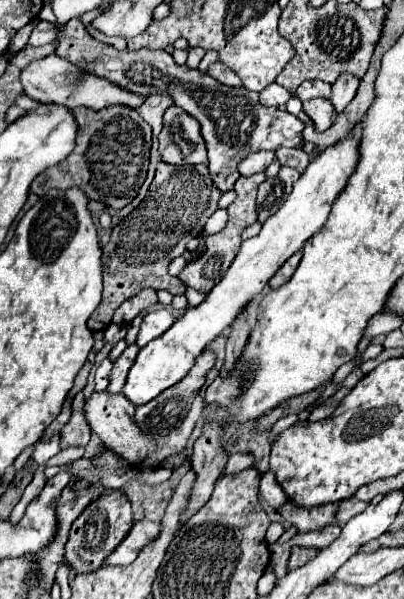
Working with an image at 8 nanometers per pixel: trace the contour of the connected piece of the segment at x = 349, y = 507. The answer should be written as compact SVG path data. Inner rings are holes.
M355 497L343 501L343 503L339 505L339 511L337 511L337 523L339 523L339 525L345 525L351 517L359 515L365 507L369 507L369 503L359 501L359 499L355 499Z

